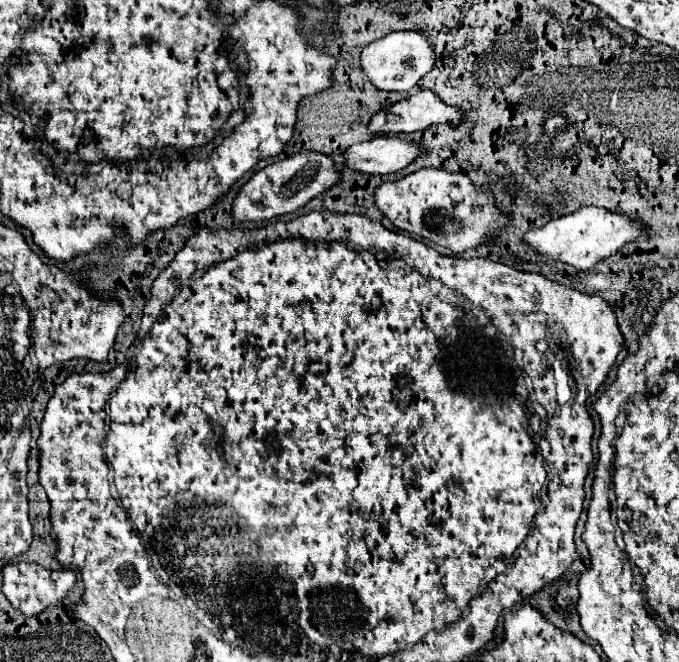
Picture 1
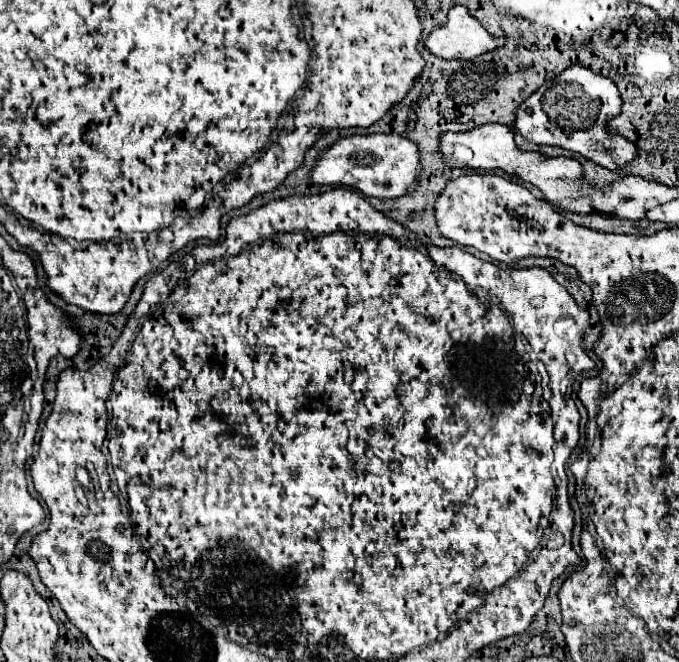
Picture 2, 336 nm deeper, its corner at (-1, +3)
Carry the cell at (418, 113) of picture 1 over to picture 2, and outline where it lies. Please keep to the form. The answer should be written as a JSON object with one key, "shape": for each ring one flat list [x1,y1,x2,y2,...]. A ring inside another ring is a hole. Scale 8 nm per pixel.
{"shape":[[575,64,533,92,517,108,517,118,511,128,533,144,555,144,605,168,613,168,617,164,625,166,635,158,635,148,621,134,607,128,609,120,621,114,621,106,623,102,613,80]]}

